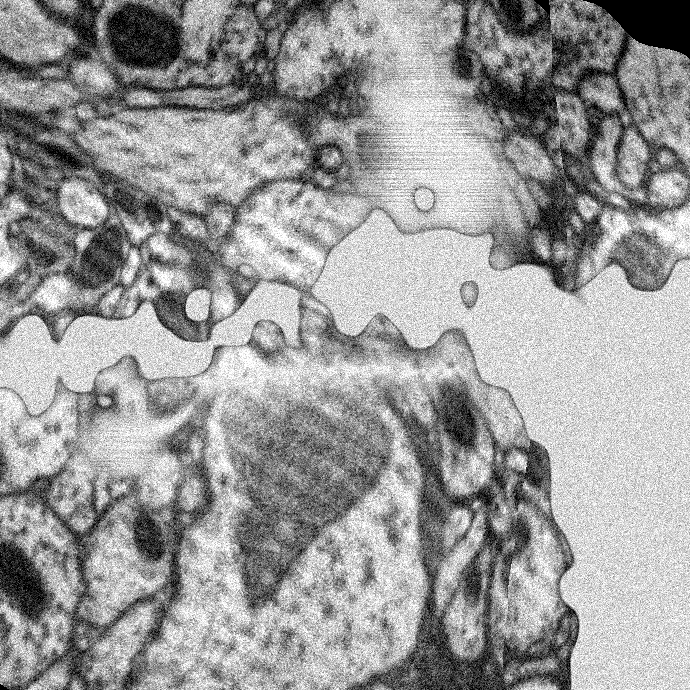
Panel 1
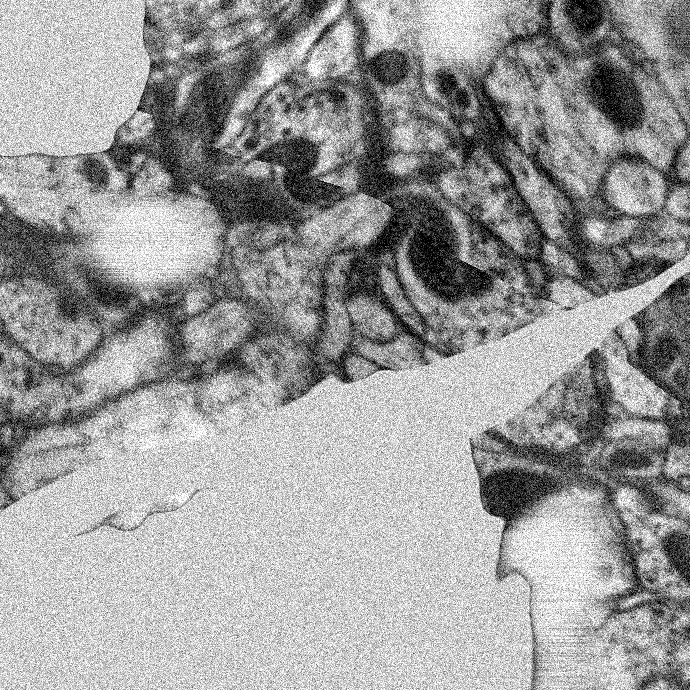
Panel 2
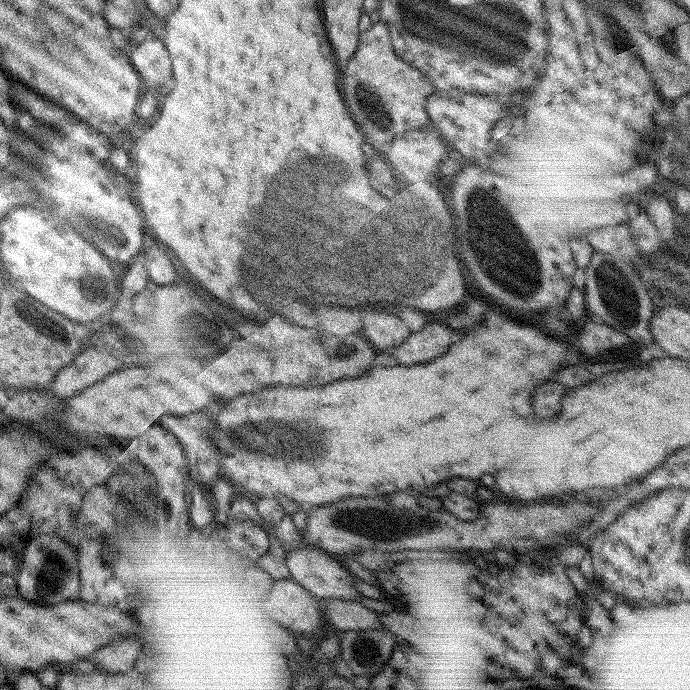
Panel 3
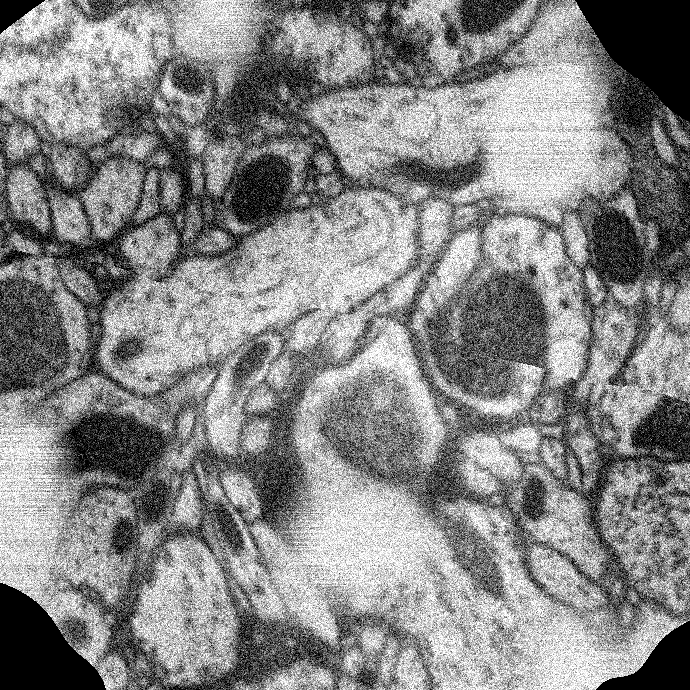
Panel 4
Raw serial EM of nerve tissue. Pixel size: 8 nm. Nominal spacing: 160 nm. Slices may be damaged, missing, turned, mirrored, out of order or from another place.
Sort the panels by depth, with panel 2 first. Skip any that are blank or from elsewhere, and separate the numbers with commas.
2, 4, 1, 3

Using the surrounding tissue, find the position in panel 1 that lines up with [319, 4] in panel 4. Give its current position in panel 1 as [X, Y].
[319, 3]

